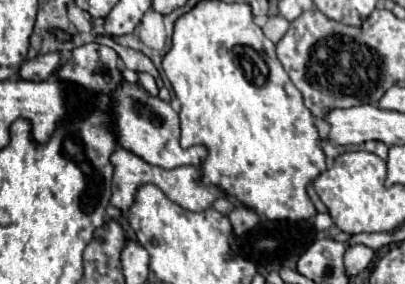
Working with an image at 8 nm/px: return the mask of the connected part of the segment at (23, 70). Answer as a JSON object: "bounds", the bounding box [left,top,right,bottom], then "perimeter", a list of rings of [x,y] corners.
{"bounds":[20,53,62,81],"perimeter":[[[46,53],[38,55],[32,61],[24,61],[20,67],[20,77],[30,79],[30,81],[46,81],[54,77],[54,73],[62,67],[62,55],[56,53]]]}

